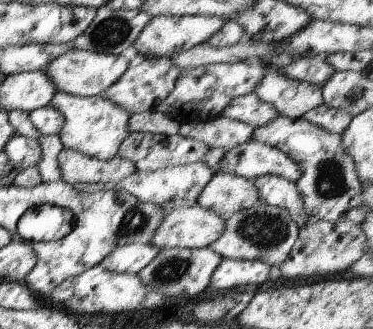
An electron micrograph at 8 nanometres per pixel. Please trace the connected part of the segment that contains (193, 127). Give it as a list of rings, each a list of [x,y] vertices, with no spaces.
[[[222,114],[212,120],[204,120],[204,122],[193,120],[179,125],[180,136],[200,141],[209,147],[224,148],[224,150],[244,144],[246,140],[251,139],[253,132],[250,125],[226,118]]]

